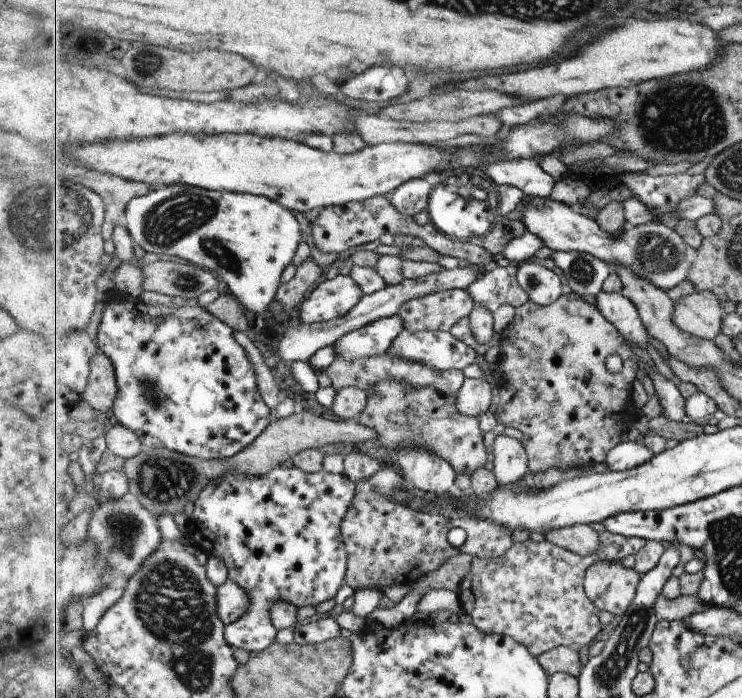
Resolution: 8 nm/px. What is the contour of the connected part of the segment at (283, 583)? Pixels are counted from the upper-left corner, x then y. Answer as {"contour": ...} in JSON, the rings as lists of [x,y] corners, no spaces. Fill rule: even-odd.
{"contour":[[[277,468],[271,470],[269,474],[263,474],[263,476],[247,476],[247,474],[227,474],[225,478],[217,480],[217,482],[211,482],[209,486],[203,492],[200,493],[200,498],[194,503],[194,510],[189,524],[187,524],[187,539],[196,548],[203,552],[206,552],[208,557],[219,556],[227,564],[229,570],[229,579],[233,582],[237,582],[239,586],[244,587],[245,590],[250,592],[252,598],[251,608],[249,612],[245,614],[243,618],[239,618],[233,625],[226,626],[226,639],[230,646],[243,649],[247,653],[261,653],[268,650],[269,646],[272,646],[277,641],[278,631],[272,622],[272,607],[275,602],[285,600],[288,602],[296,602],[299,607],[301,606],[313,606],[316,607],[319,604],[324,605],[328,600],[339,600],[340,591],[346,584],[346,578],[348,574],[348,551],[344,544],[342,536],[342,526],[344,520],[349,514],[349,510],[352,508],[355,495],[355,482],[343,474],[333,474],[333,472],[327,472],[322,469],[317,473],[307,473],[299,468]]]}

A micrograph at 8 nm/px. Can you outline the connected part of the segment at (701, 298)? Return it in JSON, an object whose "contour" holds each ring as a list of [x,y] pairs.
{"contour":[[[711,291],[683,296],[676,303],[676,324],[688,334],[714,339],[721,334],[725,310],[717,294]]]}

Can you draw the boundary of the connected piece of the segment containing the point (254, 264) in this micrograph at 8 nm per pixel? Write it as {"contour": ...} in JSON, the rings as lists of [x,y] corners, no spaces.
{"contour":[[[166,185],[135,198],[127,206],[124,224],[133,241],[145,252],[175,256],[194,266],[213,270],[228,286],[232,295],[256,314],[272,308],[283,285],[283,270],[293,265],[303,234],[295,214],[279,202],[250,193],[211,191],[188,185]]]}

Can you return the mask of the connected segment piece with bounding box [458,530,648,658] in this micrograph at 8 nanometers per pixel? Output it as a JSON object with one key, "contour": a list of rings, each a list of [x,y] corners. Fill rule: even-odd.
{"contour":[[[605,530],[601,533],[601,550],[589,556],[580,556],[548,540],[543,542],[515,541],[512,549],[504,557],[474,558],[471,570],[459,586],[461,606],[479,630],[484,631],[485,634],[509,636],[527,647],[535,658],[562,645],[589,646],[603,628],[601,619],[603,612],[599,611],[599,608],[589,600],[583,588],[589,568],[601,560],[619,562],[629,555],[636,556],[647,544],[648,541],[645,538],[625,537]]]}

